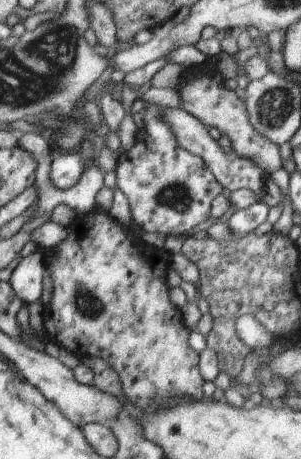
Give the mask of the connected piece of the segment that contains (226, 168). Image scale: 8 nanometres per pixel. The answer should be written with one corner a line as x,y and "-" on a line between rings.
180,107
164,108
164,120
172,126
172,132
176,136
177,143
195,157
200,157
202,162
206,164
206,168
212,170
213,175
220,181
224,190
232,192
236,189
247,188
253,190
257,194
257,200
260,200
259,192
260,188
262,188
264,173
253,161
238,156
232,150
224,154
218,143
210,137
205,125
197,117
192,116

